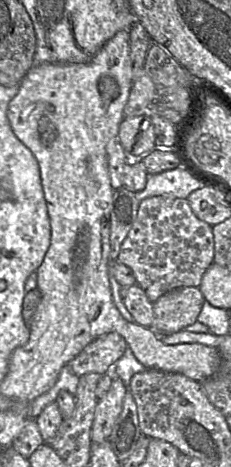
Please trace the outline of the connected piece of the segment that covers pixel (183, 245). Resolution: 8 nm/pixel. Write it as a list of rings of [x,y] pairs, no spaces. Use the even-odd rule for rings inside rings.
[[[159,195],[140,201],[137,216],[121,244],[116,261],[133,271],[136,284],[154,303],[173,289],[199,287],[213,257],[212,226],[193,213],[187,199]]]

